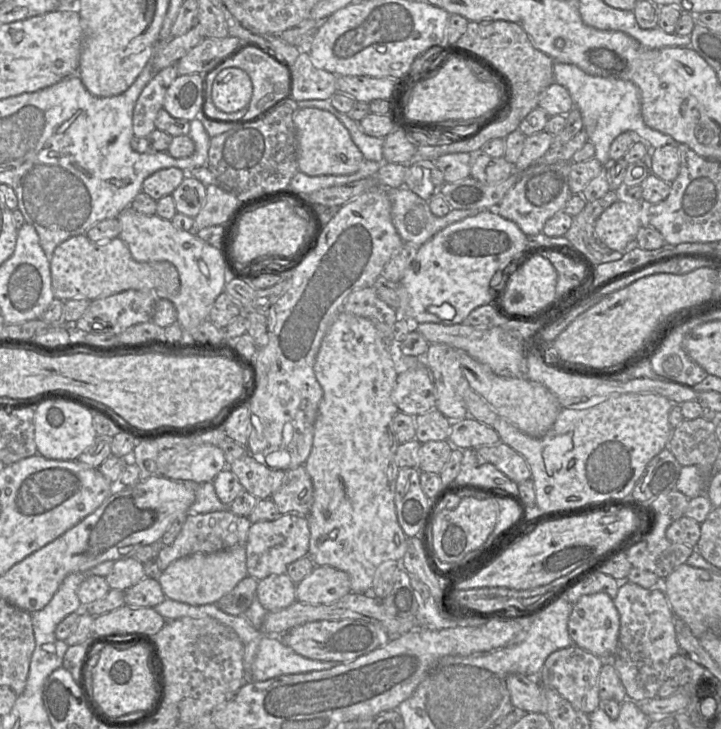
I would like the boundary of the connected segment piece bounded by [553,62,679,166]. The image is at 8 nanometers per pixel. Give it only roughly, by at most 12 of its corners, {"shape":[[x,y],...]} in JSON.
{"shape":[[555,62],[602,165],[614,139],[679,144],[648,127],[638,87]]}

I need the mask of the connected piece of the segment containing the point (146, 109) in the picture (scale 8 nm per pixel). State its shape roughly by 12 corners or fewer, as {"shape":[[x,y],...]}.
{"shape":[[178,63],[157,71],[133,111],[136,137],[155,130]]}

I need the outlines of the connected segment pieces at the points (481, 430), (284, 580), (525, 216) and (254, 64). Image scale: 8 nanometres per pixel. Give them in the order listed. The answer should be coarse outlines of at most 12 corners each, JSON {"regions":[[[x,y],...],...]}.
{"regions":[[[474,418],[452,421],[448,441],[467,449],[500,443]],[[285,574],[270,575],[257,586],[267,611],[296,600],[296,583]],[[570,161],[532,164],[495,208],[526,236],[572,195]],[[236,50],[206,78],[225,68],[251,79],[250,118],[287,92],[284,66],[266,52]]]}

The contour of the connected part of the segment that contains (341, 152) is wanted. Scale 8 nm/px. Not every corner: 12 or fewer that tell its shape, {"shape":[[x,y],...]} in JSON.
{"shape":[[298,108],[298,171],[348,175],[364,157],[330,112]]}

